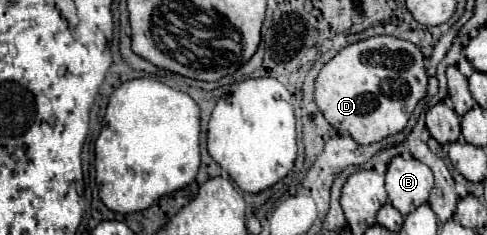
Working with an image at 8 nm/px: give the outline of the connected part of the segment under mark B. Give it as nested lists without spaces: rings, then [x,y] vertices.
[[[395,156],[387,166],[385,184],[389,202],[401,212],[401,216],[407,216],[427,202],[433,188],[433,172],[415,158]]]

